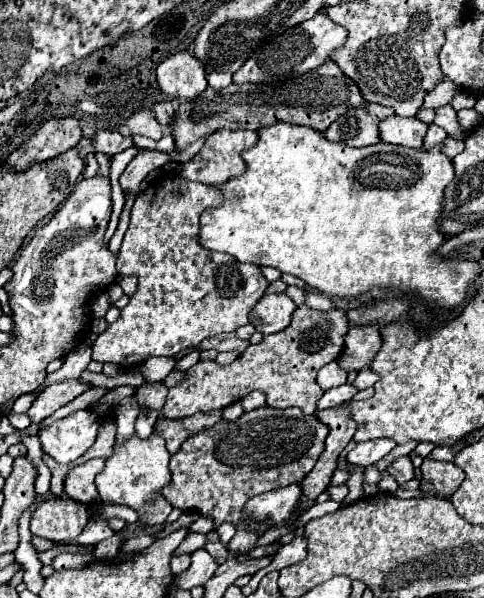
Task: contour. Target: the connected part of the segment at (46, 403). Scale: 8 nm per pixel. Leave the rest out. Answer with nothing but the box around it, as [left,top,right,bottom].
[28,379,88,423]

